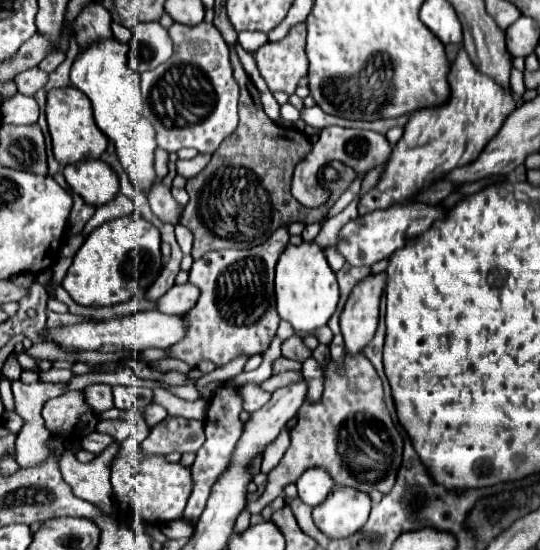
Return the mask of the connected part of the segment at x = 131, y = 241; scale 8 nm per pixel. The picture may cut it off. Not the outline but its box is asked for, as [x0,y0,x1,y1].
[61,212,163,306]

